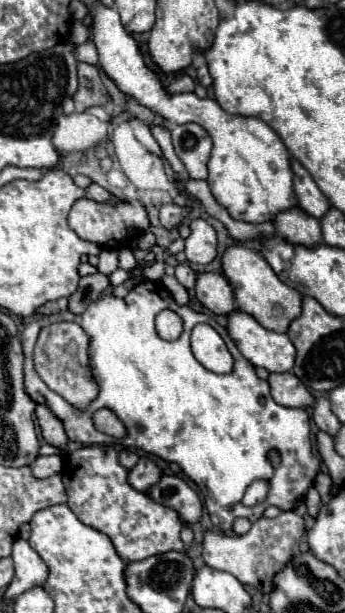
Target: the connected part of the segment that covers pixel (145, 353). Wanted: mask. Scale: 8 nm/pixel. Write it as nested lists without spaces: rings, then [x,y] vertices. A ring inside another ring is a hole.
[[[143,281],[143,283],[135,285],[121,299],[113,297],[113,295],[103,295],[97,301],[91,301],[83,315],[73,315],[71,311],[63,311],[63,313],[57,313],[57,315],[47,315],[47,317],[35,319],[31,325],[27,325],[23,329],[21,343],[23,343],[23,351],[25,351],[25,391],[27,391],[27,395],[35,403],[43,403],[43,405],[51,407],[51,411],[63,421],[65,431],[67,431],[71,441],[77,441],[77,443],[83,443],[83,445],[95,445],[95,443],[97,445],[117,445],[119,443],[127,449],[129,447],[143,449],[149,455],[155,455],[155,457],[161,457],[165,461],[177,463],[185,471],[185,475],[189,479],[193,479],[193,483],[205,495],[205,505],[207,505],[207,511],[211,515],[211,521],[221,531],[229,531],[237,517],[247,517],[249,521],[257,521],[269,505],[277,505],[283,511],[293,509],[297,499],[305,495],[305,491],[313,485],[315,475],[319,473],[319,459],[317,459],[317,451],[313,453],[313,441],[311,441],[311,431],[309,431],[309,415],[305,413],[305,409],[289,409],[289,407],[277,405],[273,401],[271,393],[269,393],[267,381],[263,381],[255,375],[253,365],[239,353],[239,349],[235,347],[235,343],[227,335],[227,331],[211,315],[195,313],[191,307],[179,307],[161,283]],[[163,309],[171,309],[183,319],[183,333],[175,341],[165,341],[155,331],[155,315]],[[59,319],[75,321],[85,329],[85,333],[89,333],[89,339],[91,339],[91,343],[89,343],[89,355],[91,355],[89,367],[91,367],[93,379],[99,385],[99,395],[89,403],[89,407],[85,411],[79,411],[77,407],[67,403],[61,395],[51,391],[33,369],[33,348],[40,330],[47,325],[51,325],[54,321],[59,321]],[[199,323],[209,323],[215,331],[221,331],[221,337],[223,337],[229,353],[233,353],[233,361],[235,361],[235,367],[233,367],[231,373],[215,375],[215,373],[207,371],[193,357],[191,347],[189,347],[189,335],[191,335],[191,329]],[[103,407],[111,409],[125,423],[125,427],[129,431],[129,435],[125,439],[113,439],[105,433],[95,431],[93,413],[97,409],[103,409]],[[271,449],[277,451],[279,457],[281,457],[277,467],[273,467],[271,461],[269,461],[269,451]],[[255,479],[269,479],[269,483],[271,483],[269,497],[267,497],[265,503],[259,503],[255,507],[245,507],[241,503],[243,493]]]

